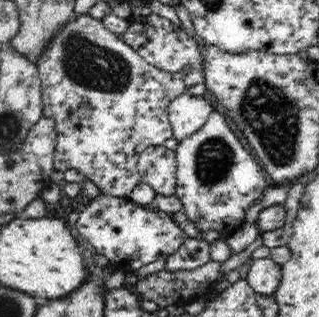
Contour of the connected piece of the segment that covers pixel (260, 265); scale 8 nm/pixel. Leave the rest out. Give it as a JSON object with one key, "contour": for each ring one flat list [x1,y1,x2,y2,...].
{"contour":[[269,257,253,260,246,280,259,296,274,297,281,278,282,267]]}

